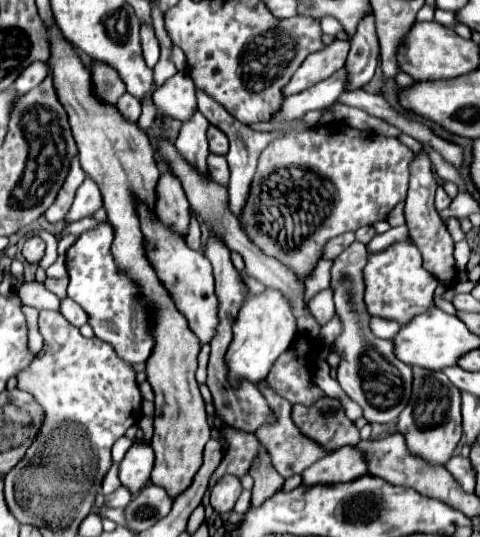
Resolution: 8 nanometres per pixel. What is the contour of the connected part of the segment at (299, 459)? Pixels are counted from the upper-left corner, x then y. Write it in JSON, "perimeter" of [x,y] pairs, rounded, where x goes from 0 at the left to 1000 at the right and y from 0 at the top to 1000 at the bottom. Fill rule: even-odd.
{"perimeter":[[[556,708],[540,711],[540,726],[544,734],[556,741],[565,764],[573,767],[577,775],[577,790],[569,793],[548,793],[540,804],[535,804],[535,816],[544,819],[544,827],[552,831],[560,853],[565,853],[565,864],[573,868],[573,875],[590,886],[590,890],[606,890],[610,883],[627,883],[635,872],[644,872],[648,864],[656,864],[665,853],[681,849],[681,842],[673,834],[665,834],[656,823],[648,823],[644,816],[627,812],[627,804],[619,801],[619,793],[610,790],[606,782],[606,752],[594,745],[594,741],[581,741],[581,734],[573,734],[560,719],[556,719]]]}

